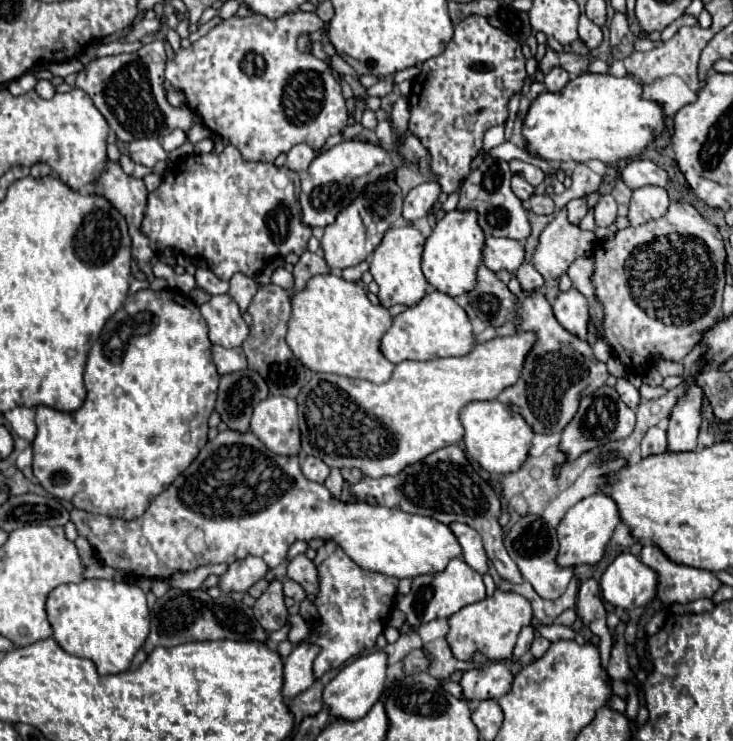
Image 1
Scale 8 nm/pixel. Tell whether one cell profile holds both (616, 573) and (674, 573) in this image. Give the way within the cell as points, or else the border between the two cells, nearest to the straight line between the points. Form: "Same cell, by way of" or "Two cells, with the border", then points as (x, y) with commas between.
Two cells, with the border (638, 556), (640, 558), (640, 561), (643, 564), (645, 564), (647, 568), (651, 568), (653, 572), (657, 573), (657, 587), (655, 590), (655, 599)

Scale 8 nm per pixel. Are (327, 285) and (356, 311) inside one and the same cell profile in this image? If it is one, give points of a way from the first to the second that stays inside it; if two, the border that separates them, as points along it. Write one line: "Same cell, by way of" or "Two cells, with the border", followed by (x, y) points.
Same cell, by way of (330, 306)

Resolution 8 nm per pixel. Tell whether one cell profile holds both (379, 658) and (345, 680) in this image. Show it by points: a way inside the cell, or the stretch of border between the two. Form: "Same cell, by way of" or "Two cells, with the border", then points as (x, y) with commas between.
Same cell, by way of (351, 672)

